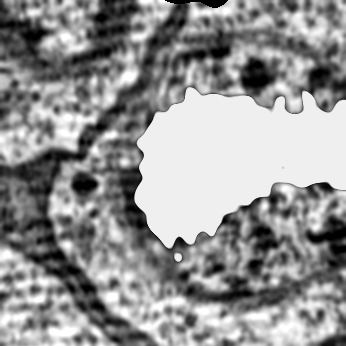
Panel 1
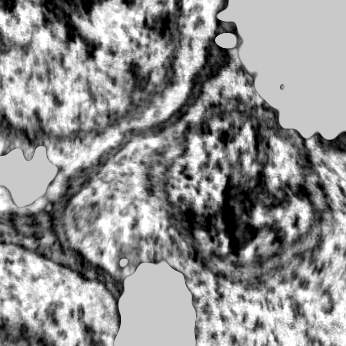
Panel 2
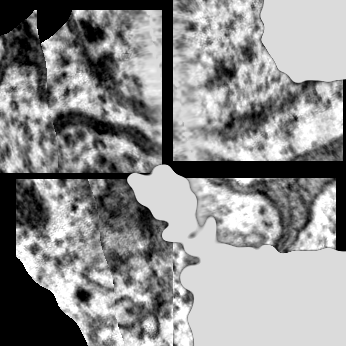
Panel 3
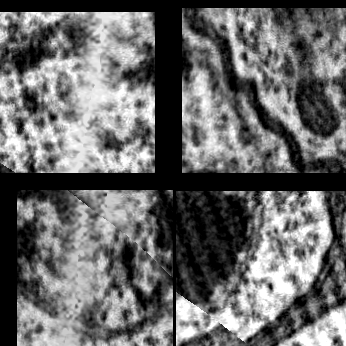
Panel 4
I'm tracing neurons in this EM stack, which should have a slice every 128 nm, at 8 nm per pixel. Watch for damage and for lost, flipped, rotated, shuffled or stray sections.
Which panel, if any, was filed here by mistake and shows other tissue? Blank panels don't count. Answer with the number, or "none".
none

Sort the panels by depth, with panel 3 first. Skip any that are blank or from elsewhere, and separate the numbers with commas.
3, 2, 1, 4

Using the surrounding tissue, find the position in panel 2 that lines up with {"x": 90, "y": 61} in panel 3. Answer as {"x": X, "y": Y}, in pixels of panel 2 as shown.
{"x": 189, "y": 41}

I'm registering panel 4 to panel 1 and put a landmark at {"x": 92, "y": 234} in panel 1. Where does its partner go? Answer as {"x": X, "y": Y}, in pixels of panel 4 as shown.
{"x": 262, "y": 271}

